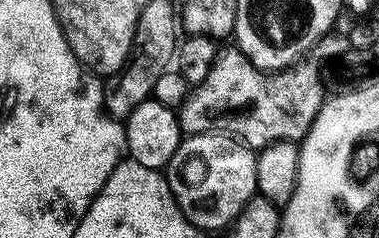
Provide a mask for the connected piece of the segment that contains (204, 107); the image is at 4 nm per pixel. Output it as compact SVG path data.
M332 31L322 37L302 59L285 69L268 71L258 69L237 47L220 48L215 55L211 70L203 82L188 92L183 106L177 110L179 127L184 134L209 133L217 126L218 132L234 135L248 149L258 151L278 141L302 142L311 130L311 125L323 107L323 73L319 70L319 61L331 61L334 57L342 58L348 52L349 42L342 32Z

